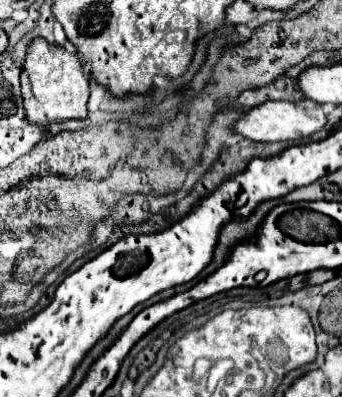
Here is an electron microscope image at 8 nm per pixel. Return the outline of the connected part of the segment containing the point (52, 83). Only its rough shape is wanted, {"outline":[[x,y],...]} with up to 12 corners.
{"outline":[[35,38],[21,72],[31,124],[87,118],[81,56]]}

